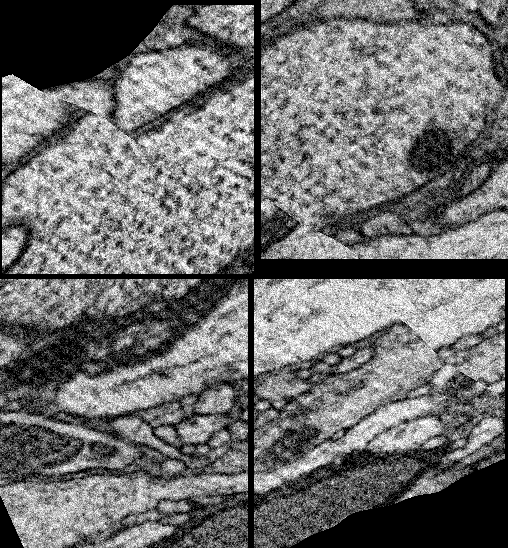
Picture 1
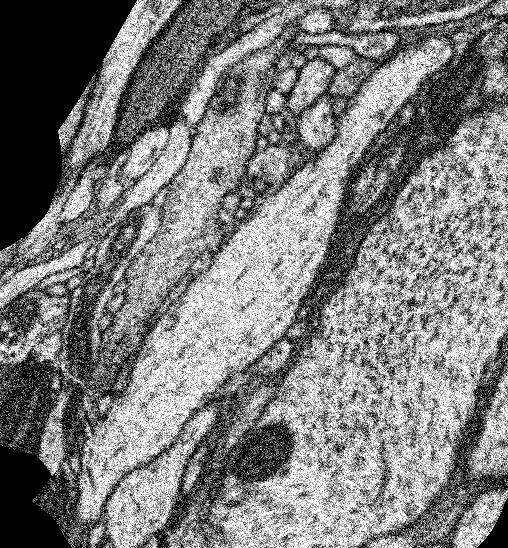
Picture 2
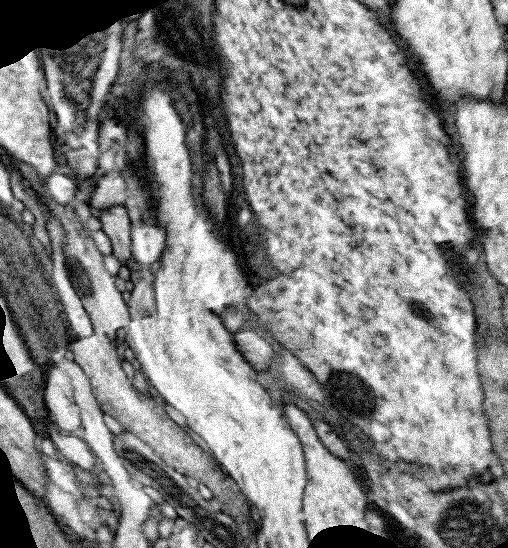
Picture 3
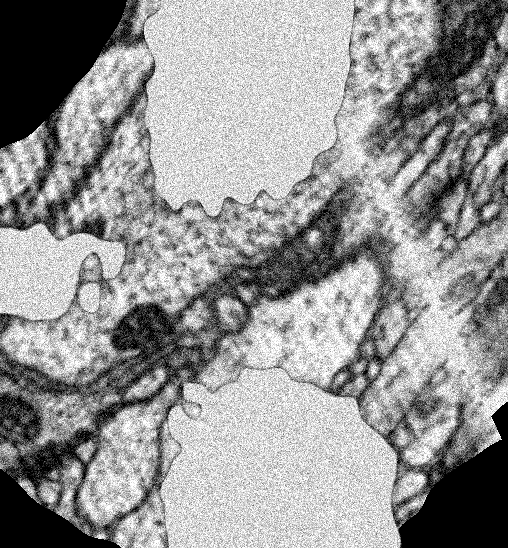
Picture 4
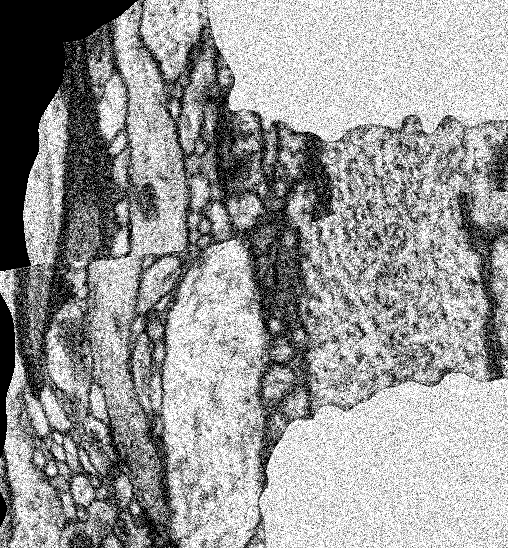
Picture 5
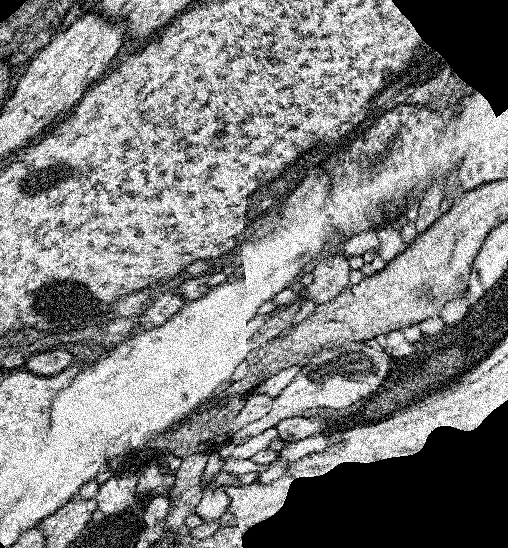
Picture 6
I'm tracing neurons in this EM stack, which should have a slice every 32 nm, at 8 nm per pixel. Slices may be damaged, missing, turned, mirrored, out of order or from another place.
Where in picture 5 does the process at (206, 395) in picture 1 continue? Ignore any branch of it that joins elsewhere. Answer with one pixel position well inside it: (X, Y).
(246, 212)

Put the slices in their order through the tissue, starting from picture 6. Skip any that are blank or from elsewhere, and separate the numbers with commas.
6, 5, 4, 3, 2, 1

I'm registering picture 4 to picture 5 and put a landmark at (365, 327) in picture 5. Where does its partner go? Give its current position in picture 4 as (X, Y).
(189, 217)

